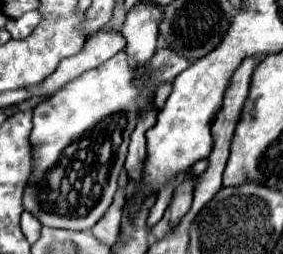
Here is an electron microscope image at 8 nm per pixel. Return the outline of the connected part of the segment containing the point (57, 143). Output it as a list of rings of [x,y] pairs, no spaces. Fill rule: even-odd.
[[[119,52],[99,68],[87,70],[79,78],[65,84],[55,96],[43,100],[33,110],[31,152],[33,170],[23,194],[23,208],[39,218],[43,226],[67,228],[67,230],[91,230],[113,202],[117,190],[117,178],[125,162],[129,136],[137,122],[137,112],[149,98],[147,90],[135,88],[131,82],[139,76],[129,64],[127,54]]]

